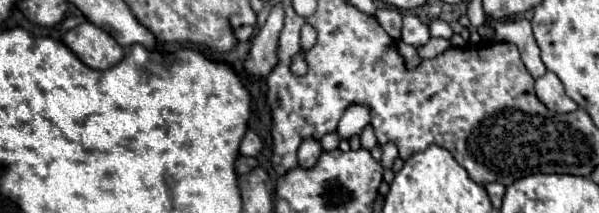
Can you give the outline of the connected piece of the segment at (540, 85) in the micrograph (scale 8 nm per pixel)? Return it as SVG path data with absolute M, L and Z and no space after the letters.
M547 71L543 77L535 81L535 93L537 99L555 113L571 113L577 109L577 103L565 95L563 83L551 71Z

